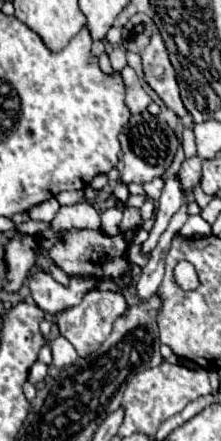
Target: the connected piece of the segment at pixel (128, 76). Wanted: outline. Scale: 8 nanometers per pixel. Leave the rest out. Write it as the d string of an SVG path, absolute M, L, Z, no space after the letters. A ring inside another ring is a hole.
M125 66L121 70L121 78L125 82L125 90L127 90L127 96L125 96L125 104L127 108L131 110L131 114L139 114L139 112L145 112L147 106L151 104L151 98L143 92L143 88L139 86L139 80L137 80L137 74L133 72L133 68Z

